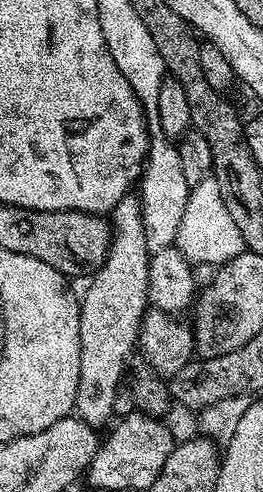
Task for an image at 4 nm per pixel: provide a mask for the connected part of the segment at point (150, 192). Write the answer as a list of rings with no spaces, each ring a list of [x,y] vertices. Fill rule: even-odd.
[[[159,138],[156,144],[155,141],[148,143],[145,167],[137,184],[137,195],[143,203],[143,225],[148,253],[165,250],[178,241],[181,218],[185,215],[185,202],[189,202],[190,193],[191,187],[189,182],[185,182],[178,147],[163,138]]]

